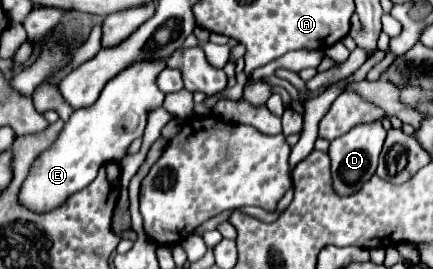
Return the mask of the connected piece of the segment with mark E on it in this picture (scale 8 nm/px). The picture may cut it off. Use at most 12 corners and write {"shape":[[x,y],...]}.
{"shape":[[140,60],[74,110],[20,188],[34,212],[120,162],[162,106]]}

